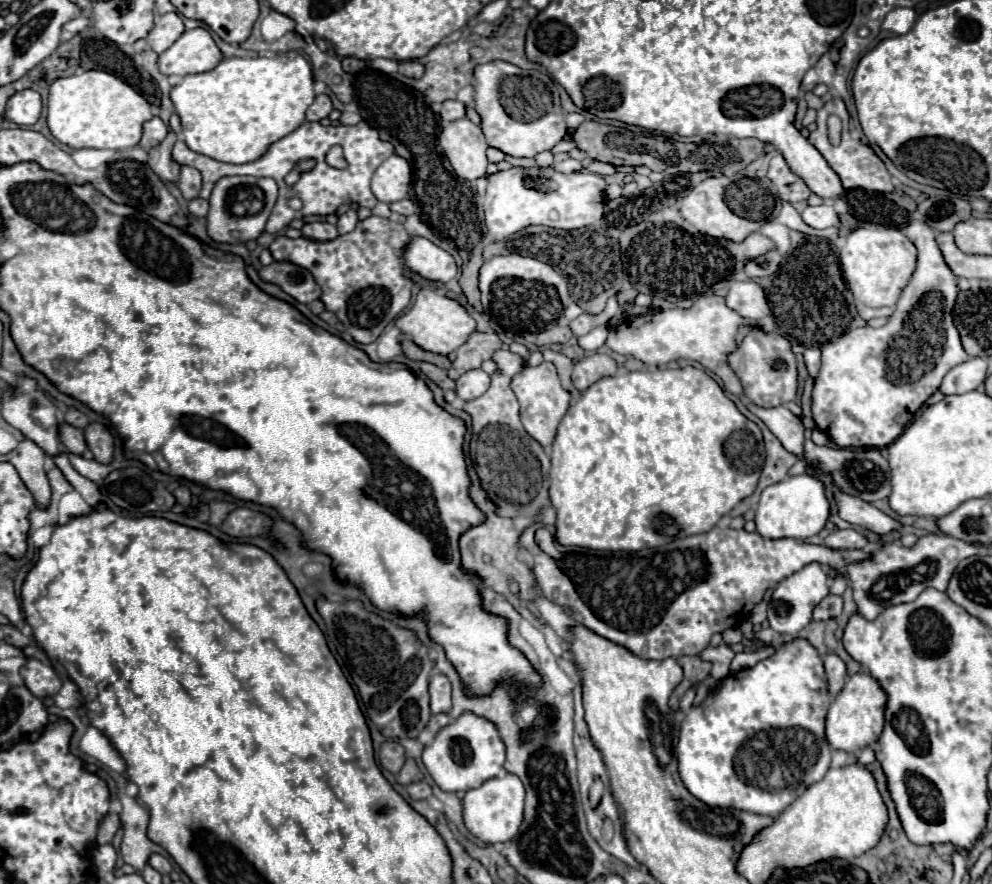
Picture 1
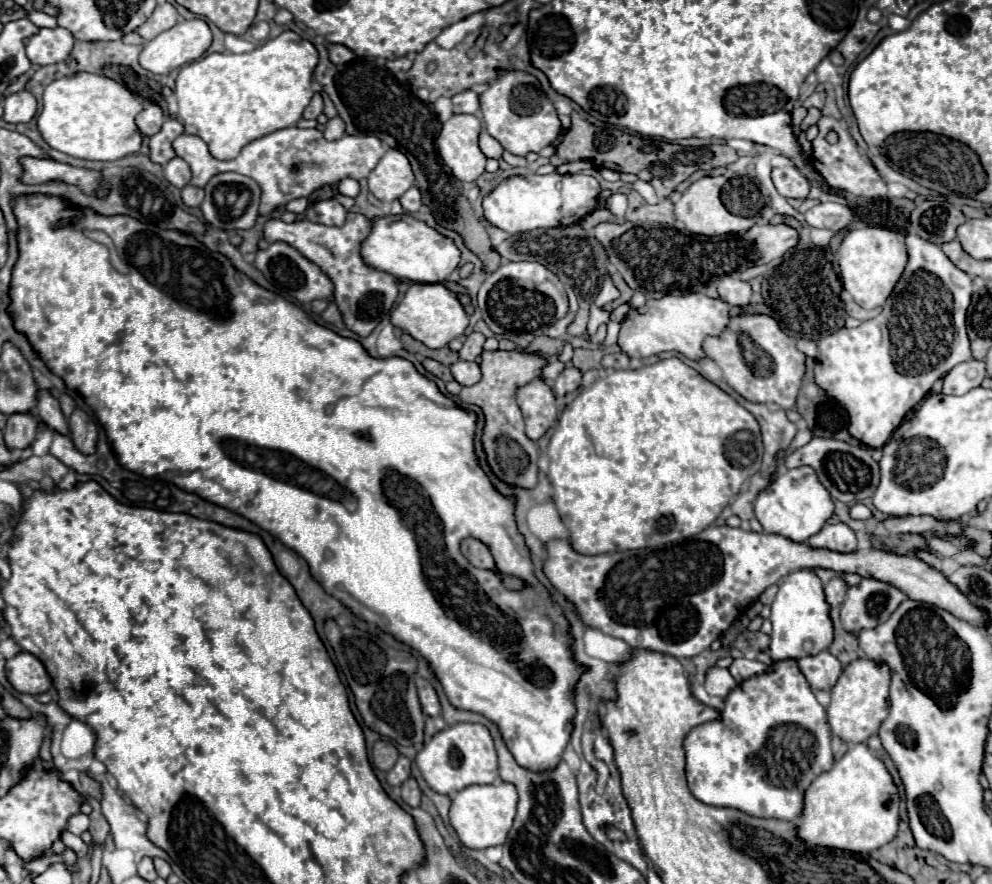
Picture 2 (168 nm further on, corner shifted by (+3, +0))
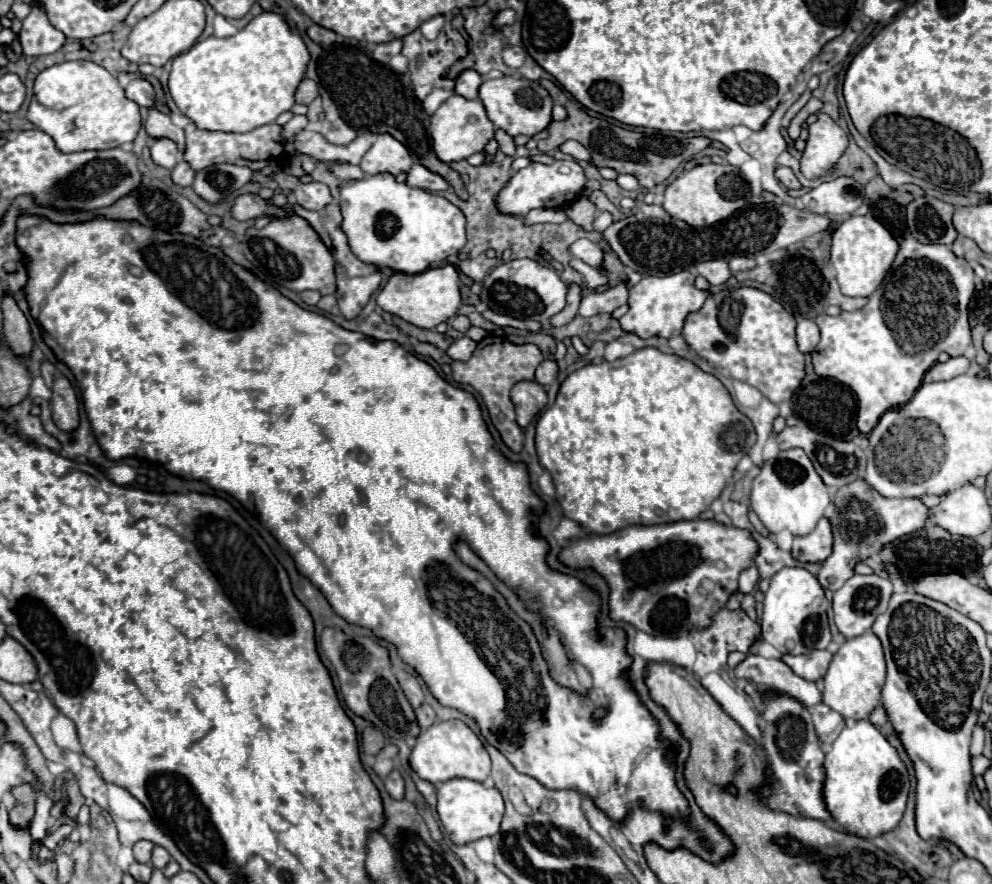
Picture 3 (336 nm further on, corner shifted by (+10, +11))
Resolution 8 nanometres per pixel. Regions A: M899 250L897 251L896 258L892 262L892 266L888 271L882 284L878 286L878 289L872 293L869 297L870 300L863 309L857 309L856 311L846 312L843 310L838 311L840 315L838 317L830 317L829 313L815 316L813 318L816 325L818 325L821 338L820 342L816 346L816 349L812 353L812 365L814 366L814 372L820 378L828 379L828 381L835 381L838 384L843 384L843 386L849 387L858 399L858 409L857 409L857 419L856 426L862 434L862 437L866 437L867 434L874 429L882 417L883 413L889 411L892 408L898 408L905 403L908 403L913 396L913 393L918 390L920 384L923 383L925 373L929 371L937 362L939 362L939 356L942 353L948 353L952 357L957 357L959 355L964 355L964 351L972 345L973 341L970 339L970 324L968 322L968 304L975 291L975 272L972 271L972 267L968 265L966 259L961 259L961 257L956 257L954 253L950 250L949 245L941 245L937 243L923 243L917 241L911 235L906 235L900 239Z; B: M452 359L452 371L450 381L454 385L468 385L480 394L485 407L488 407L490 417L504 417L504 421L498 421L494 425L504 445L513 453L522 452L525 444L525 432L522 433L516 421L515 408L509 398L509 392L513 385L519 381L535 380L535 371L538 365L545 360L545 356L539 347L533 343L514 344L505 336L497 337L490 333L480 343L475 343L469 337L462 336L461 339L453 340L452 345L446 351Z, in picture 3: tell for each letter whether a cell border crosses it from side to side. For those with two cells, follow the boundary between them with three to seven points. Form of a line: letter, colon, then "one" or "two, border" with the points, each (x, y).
A: one
B: two, border (477, 344), (468, 360), (455, 360), (453, 362)

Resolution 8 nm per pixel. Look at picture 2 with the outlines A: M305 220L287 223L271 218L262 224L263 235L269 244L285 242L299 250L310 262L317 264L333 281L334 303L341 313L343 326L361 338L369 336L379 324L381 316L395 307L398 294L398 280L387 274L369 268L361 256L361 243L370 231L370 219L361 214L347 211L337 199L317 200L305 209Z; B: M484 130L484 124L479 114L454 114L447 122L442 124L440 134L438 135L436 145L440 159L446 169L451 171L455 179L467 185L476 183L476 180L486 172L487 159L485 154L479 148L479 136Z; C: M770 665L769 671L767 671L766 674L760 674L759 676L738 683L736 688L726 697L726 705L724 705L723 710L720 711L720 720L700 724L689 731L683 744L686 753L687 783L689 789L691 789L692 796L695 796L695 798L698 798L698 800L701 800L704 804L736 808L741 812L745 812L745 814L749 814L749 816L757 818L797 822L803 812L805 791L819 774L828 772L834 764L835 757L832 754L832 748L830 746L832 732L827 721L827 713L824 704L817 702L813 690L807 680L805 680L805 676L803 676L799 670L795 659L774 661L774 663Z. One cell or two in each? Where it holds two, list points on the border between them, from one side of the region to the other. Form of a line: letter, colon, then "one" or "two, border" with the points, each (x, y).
A: two, border (348, 211), (340, 225), (324, 225), (306, 219)
B: one
C: one

